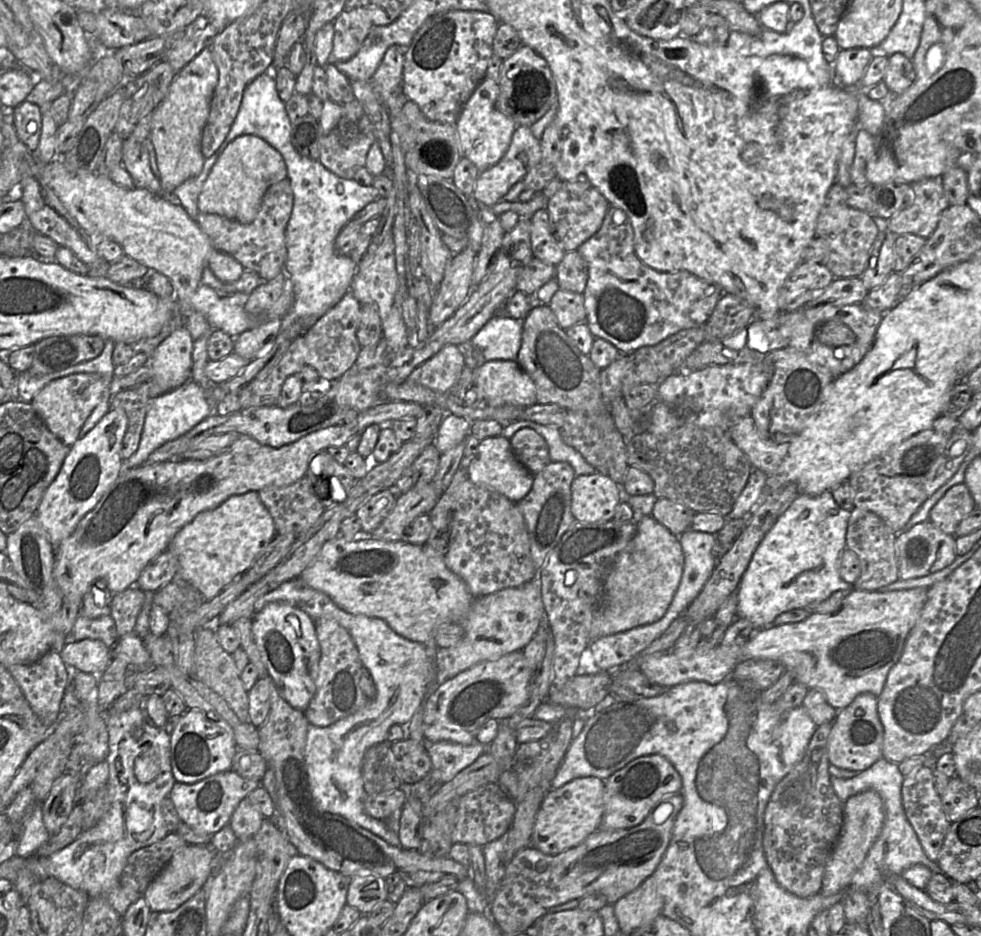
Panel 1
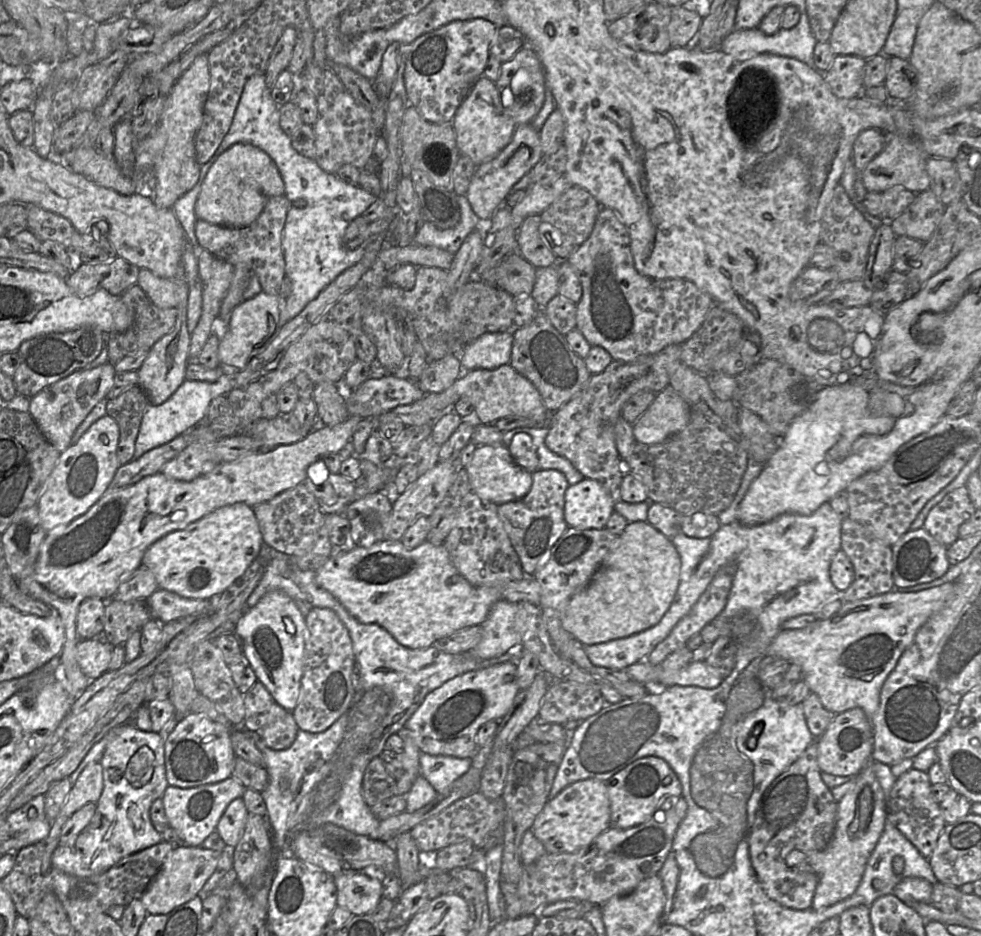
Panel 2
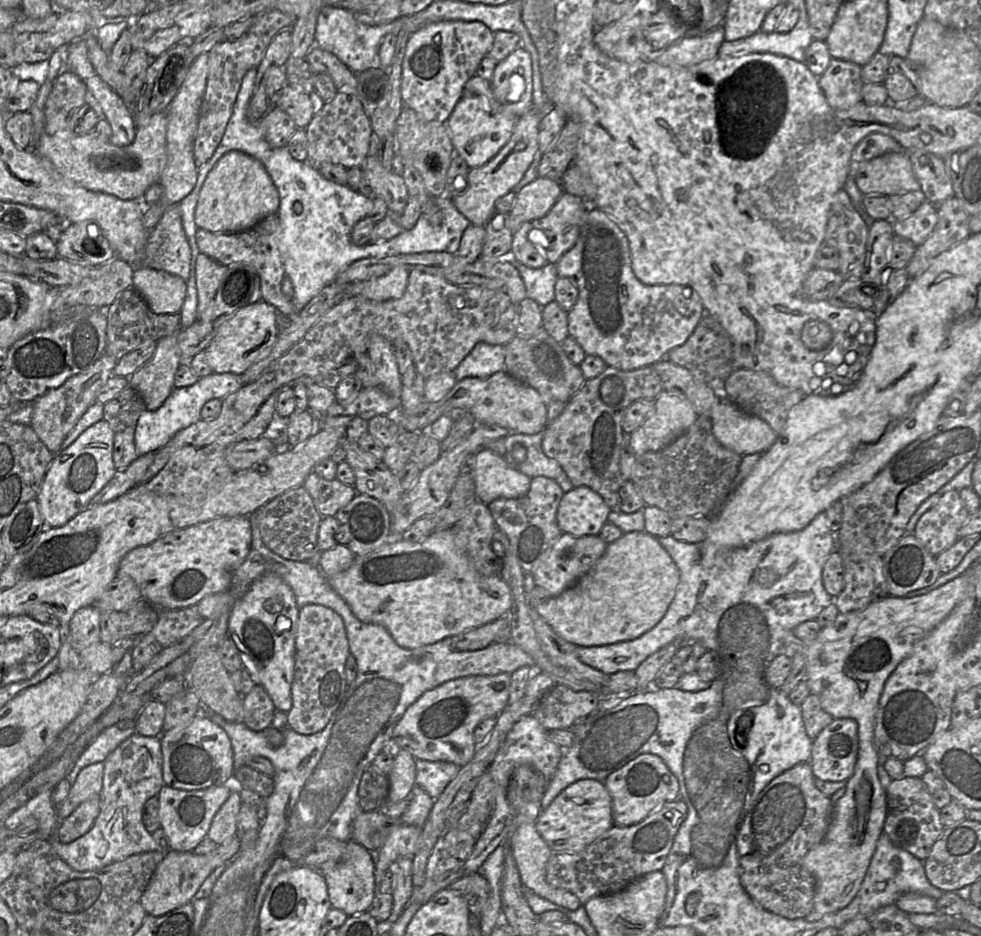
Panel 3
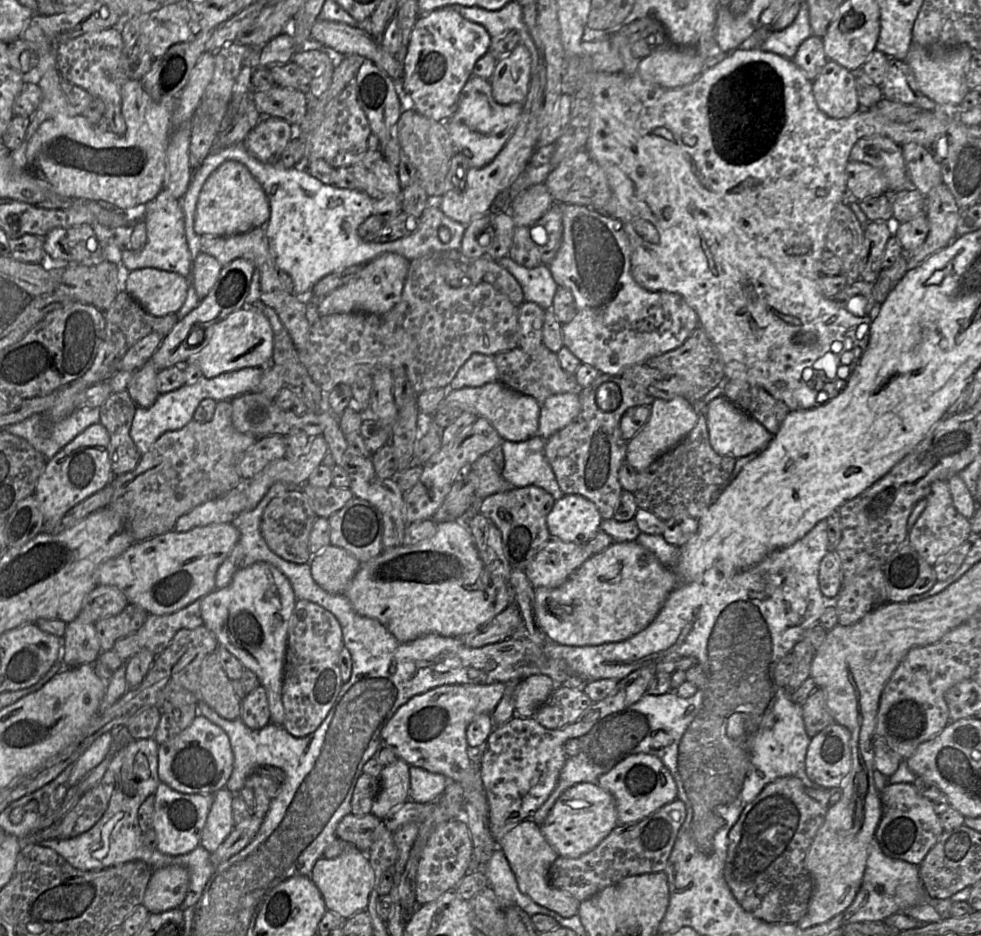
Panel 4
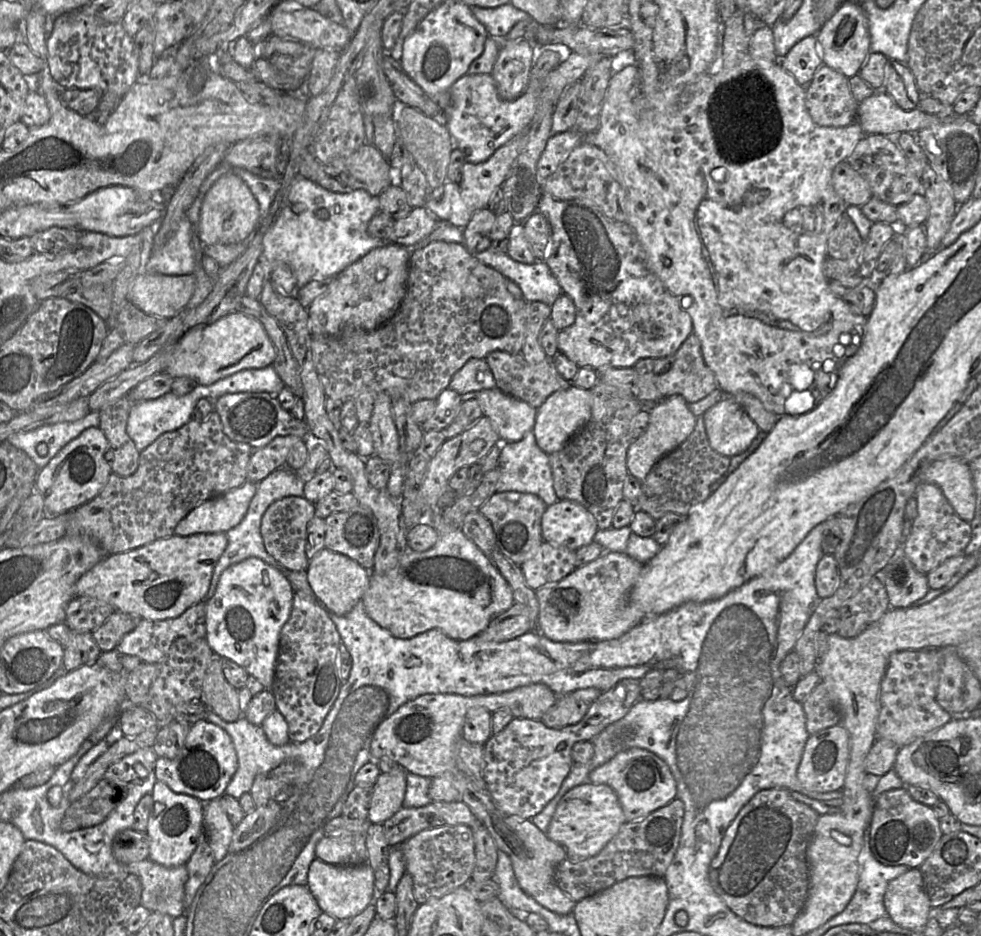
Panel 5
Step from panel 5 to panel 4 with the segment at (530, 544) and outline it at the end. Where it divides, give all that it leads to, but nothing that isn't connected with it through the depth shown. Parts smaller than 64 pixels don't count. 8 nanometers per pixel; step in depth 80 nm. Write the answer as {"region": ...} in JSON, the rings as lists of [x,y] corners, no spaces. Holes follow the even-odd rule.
{"region":[[[535,485],[499,492],[482,501],[479,511],[490,518],[501,532],[503,551],[512,568],[524,570],[552,539],[547,527],[547,516],[555,502],[551,494]]]}

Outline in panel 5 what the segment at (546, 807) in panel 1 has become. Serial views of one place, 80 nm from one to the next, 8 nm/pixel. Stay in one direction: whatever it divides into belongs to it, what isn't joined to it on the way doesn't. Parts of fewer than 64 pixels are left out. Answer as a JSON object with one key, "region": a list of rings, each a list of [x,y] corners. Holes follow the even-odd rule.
{"region":[[[586,782],[562,797],[546,835],[565,849],[566,859],[578,862],[597,855],[625,823],[624,811],[615,791],[604,784]]]}

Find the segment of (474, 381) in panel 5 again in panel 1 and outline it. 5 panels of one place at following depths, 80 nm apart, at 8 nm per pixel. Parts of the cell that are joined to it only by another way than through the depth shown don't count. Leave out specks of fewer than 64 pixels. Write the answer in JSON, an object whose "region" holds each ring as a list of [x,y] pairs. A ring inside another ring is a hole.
{"region":[[[496,314],[471,339],[470,345],[481,350],[486,362],[516,361],[521,347],[523,320]]]}

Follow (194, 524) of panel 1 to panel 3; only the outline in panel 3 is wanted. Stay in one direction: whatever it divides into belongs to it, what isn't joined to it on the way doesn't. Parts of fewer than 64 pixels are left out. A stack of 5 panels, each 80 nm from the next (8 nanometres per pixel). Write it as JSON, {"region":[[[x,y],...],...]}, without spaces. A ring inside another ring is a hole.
{"region":[[[248,516],[221,517],[184,529],[171,531],[155,541],[129,551],[121,560],[117,578],[130,578],[139,587],[142,598],[160,610],[175,610],[196,605],[207,595],[228,589],[233,572],[249,554],[252,541]]]}

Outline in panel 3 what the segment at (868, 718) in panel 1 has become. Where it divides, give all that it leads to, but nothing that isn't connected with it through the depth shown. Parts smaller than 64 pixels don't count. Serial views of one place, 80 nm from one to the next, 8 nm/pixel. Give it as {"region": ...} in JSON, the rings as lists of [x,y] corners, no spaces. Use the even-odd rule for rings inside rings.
{"region":[[[851,718],[834,719],[813,740],[810,765],[815,778],[846,782],[853,774],[858,754],[858,726]]]}

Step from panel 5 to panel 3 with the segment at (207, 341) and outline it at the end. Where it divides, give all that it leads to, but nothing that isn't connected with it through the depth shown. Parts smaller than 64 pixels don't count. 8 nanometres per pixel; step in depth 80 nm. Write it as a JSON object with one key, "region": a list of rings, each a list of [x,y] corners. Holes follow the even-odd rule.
{"region":[[[263,300],[246,304],[219,326],[216,335],[204,349],[206,363],[213,373],[241,375],[270,352],[280,328],[281,317],[274,306]]]}

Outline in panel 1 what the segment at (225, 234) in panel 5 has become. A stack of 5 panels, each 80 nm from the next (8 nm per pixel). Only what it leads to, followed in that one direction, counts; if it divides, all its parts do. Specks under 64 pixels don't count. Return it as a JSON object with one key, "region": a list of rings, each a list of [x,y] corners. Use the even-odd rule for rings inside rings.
{"region":[[[241,135],[225,147],[211,168],[198,197],[198,211],[248,224],[255,218],[267,189],[286,177],[287,166],[277,149],[258,136]]]}

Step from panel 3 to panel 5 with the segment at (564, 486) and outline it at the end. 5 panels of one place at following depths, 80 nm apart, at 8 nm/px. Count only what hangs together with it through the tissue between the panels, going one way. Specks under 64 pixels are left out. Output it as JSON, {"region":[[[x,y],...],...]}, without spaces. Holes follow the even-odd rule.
{"region":[[[532,431],[518,442],[502,442],[499,457],[500,477],[496,492],[531,493],[540,497],[547,506],[555,504],[559,499],[554,490],[553,473],[549,456],[537,445]]]}

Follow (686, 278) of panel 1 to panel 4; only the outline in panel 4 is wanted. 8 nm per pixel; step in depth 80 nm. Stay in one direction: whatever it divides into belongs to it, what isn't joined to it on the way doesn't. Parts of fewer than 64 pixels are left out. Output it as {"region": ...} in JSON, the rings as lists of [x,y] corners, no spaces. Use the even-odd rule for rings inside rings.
{"region":[[[561,204],[562,208],[562,223],[563,237],[561,246],[549,264],[551,274],[558,286],[569,289],[575,299],[577,313],[575,317],[562,326],[563,346],[567,347],[582,364],[589,364],[595,367],[601,374],[609,374],[612,376],[620,376],[621,373],[628,367],[643,364],[648,359],[662,355],[681,346],[692,332],[699,327],[697,313],[691,308],[682,296],[666,291],[649,291],[641,287],[634,279],[631,272],[632,264],[632,247],[629,236],[625,231],[621,221],[613,218],[606,213],[601,213],[587,206],[574,204]]]}

